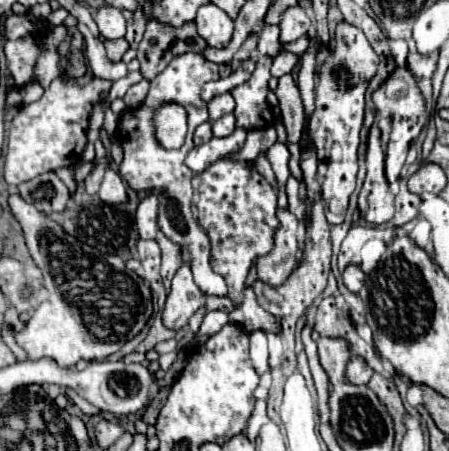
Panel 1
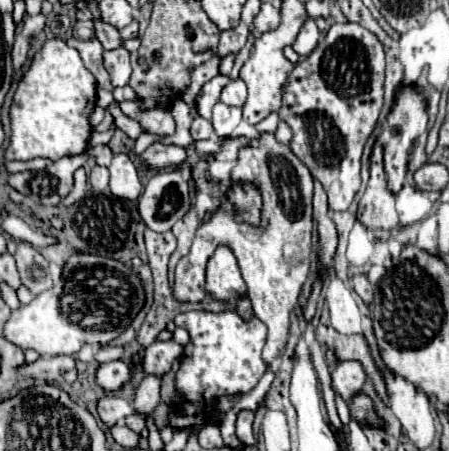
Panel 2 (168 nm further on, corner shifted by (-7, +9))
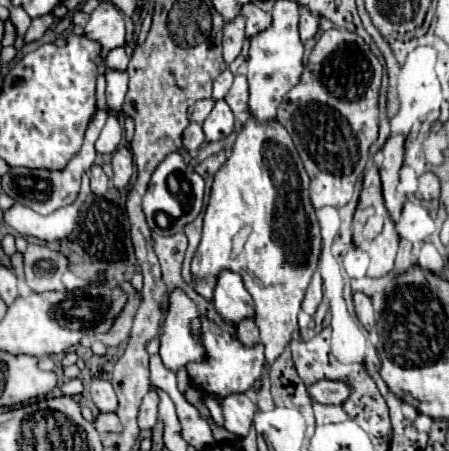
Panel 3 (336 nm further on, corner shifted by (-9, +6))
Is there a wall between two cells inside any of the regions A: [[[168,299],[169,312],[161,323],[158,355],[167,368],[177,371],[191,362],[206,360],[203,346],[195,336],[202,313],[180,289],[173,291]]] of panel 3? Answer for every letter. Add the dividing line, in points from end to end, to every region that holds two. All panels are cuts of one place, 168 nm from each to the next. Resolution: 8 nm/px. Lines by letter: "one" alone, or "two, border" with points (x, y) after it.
A: one

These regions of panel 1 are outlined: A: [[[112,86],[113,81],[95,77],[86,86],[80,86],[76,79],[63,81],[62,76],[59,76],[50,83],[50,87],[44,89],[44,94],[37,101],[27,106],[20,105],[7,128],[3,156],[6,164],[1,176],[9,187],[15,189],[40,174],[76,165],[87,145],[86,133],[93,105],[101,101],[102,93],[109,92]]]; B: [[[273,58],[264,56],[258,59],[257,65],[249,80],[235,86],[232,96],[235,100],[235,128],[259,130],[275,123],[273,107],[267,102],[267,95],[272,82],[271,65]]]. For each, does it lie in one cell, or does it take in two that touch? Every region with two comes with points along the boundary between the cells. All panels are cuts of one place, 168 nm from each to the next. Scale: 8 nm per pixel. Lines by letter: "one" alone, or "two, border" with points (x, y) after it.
A: one
B: one

